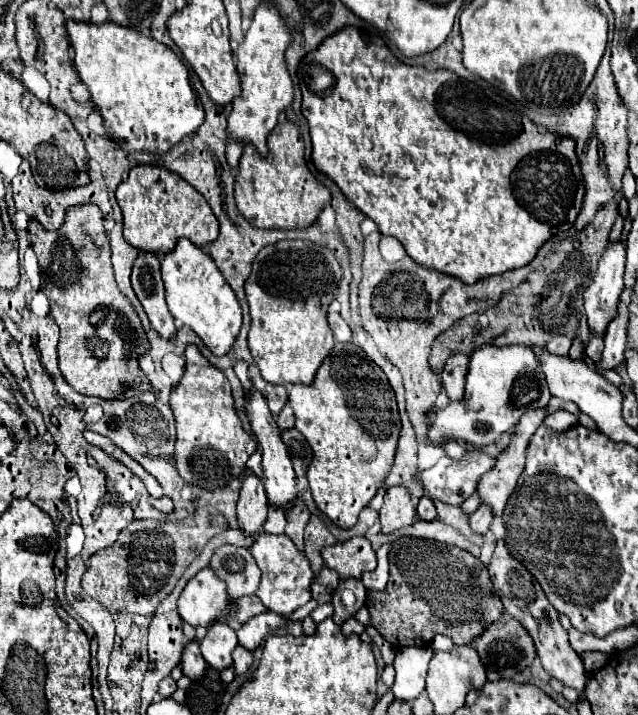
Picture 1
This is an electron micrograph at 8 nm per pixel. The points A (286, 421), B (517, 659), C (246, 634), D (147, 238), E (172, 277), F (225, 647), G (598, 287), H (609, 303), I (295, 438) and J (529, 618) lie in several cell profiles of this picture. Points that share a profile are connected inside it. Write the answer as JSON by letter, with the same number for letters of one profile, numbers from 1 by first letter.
{"A":1,"B":2,"C":3,"D":4,"E":5,"F":6,"G":7,"H":7,"I":8,"J":9}

